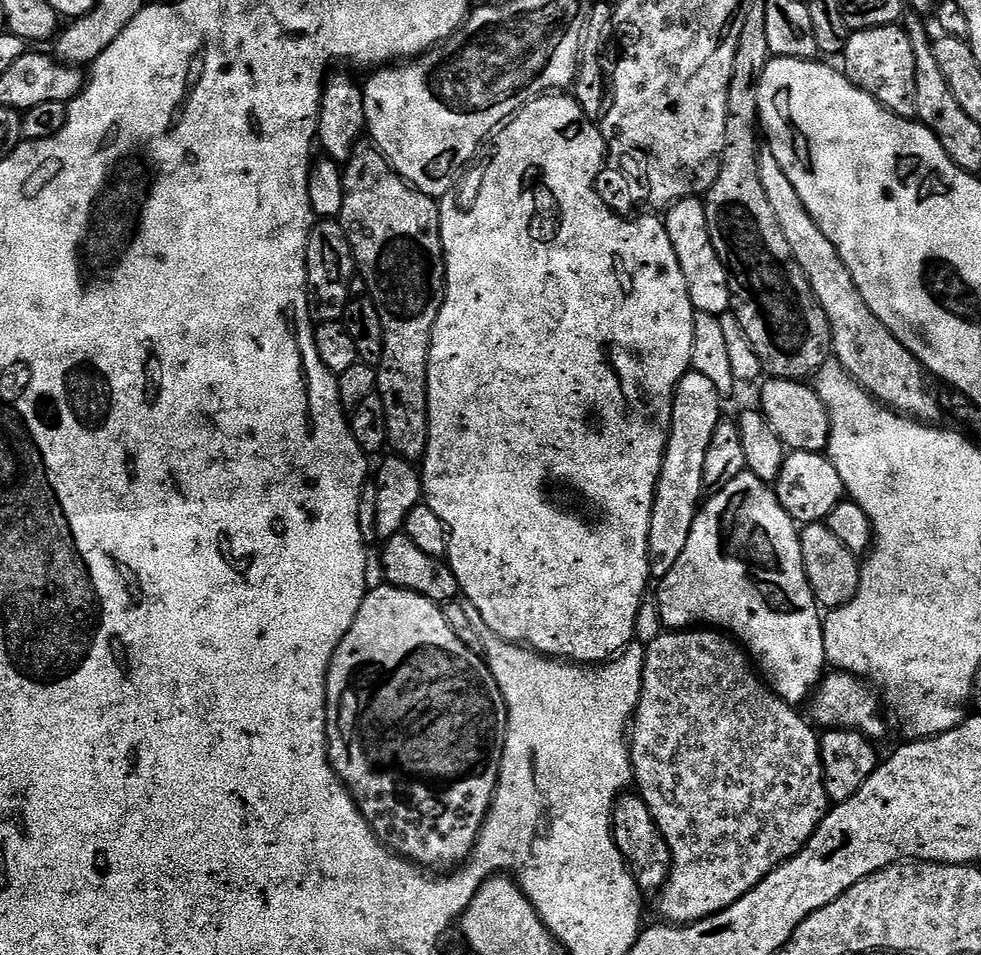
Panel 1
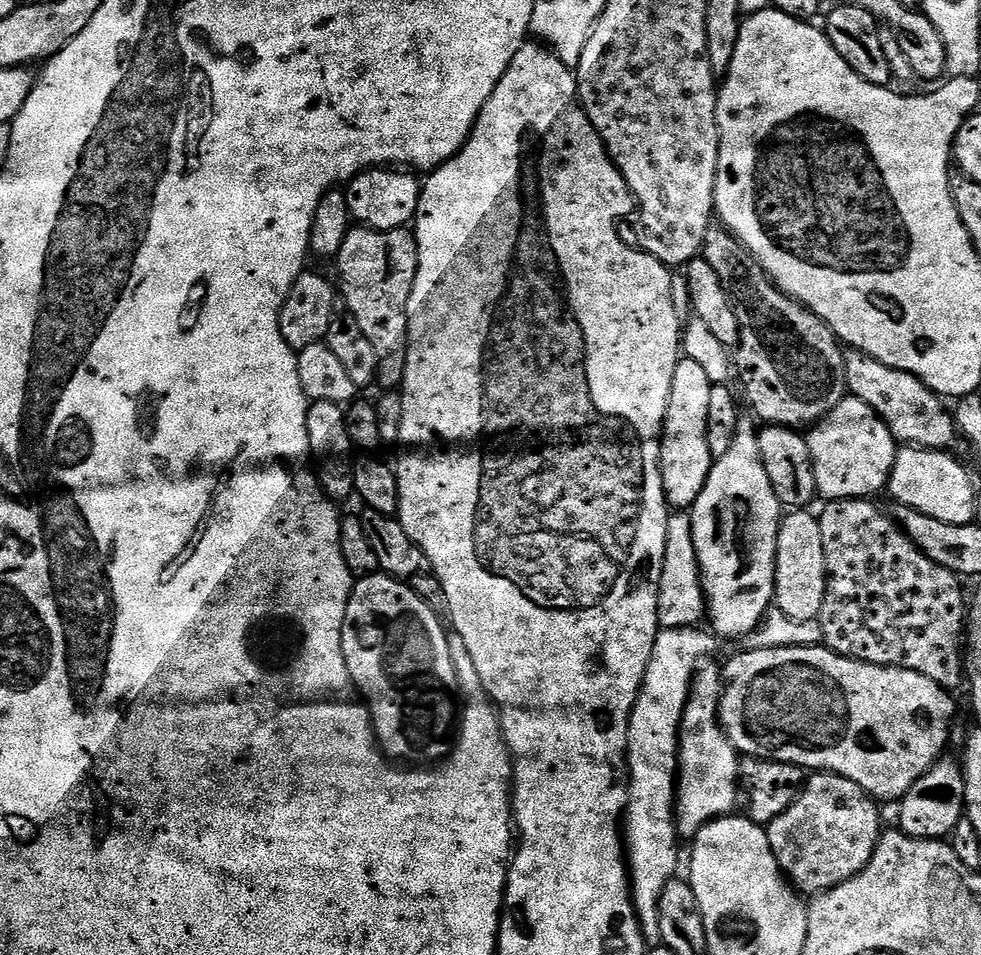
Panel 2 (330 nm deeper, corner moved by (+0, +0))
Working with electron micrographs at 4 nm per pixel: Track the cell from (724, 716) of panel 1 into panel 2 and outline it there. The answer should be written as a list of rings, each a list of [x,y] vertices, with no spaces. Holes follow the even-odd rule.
[[[712,662],[701,663],[696,669],[696,673],[692,675],[692,689],[688,695],[686,702],[686,710],[682,714],[682,722],[680,723],[680,759],[678,761],[678,775],[676,777],[676,831],[681,837],[693,838],[700,830],[712,820],[721,819],[724,816],[731,816],[737,811],[736,803],[741,803],[742,789],[740,783],[740,761],[742,759],[739,752],[730,741],[728,735],[724,732],[724,727],[720,725],[720,693],[724,691],[724,677],[722,675],[721,665],[708,664]]]

